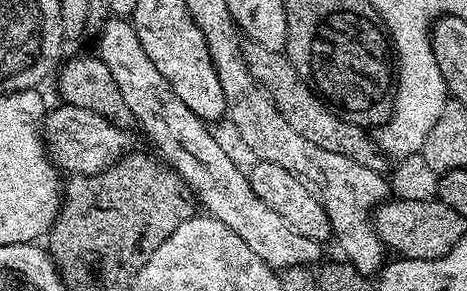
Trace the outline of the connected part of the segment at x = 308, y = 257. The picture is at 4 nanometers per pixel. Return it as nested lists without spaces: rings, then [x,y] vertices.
[[[113,17],[99,28],[99,59],[114,76],[114,81],[122,93],[122,101],[130,109],[133,120],[156,142],[169,167],[172,167],[188,182],[203,210],[212,218],[222,221],[266,265],[273,269],[285,269],[292,266],[308,267],[320,255],[321,244],[310,237],[302,237],[274,209],[257,197],[250,185],[245,168],[240,168],[228,156],[228,151],[211,135],[209,124],[199,119],[170,89],[166,77],[158,73],[154,61],[146,57],[146,49],[142,49],[142,41],[138,41],[138,33],[132,28],[127,18]]]

